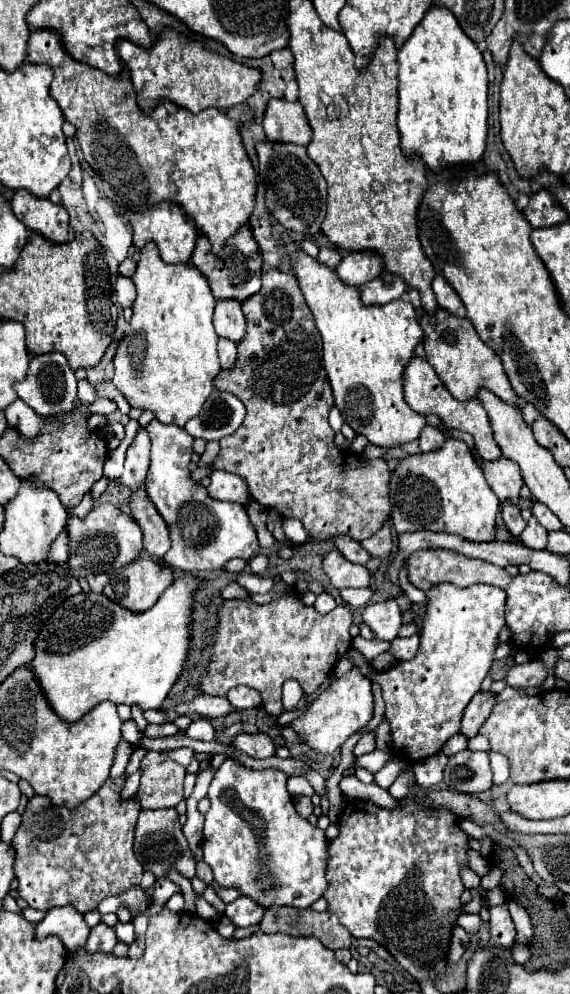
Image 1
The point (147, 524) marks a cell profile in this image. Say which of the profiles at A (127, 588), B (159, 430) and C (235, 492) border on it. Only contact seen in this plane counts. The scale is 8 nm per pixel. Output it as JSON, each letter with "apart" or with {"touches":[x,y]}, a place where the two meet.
{"A":{"touches":[153,558]},"B":{"touches":[161,517]},"C":"apart"}

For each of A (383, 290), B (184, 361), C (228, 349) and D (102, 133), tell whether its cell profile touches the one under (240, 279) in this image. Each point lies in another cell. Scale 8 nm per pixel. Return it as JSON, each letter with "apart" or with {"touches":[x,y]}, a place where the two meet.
{"A":"apart","B":{"touches":[205,278]},"C":"apart","D":{"touches":[224,243]}}

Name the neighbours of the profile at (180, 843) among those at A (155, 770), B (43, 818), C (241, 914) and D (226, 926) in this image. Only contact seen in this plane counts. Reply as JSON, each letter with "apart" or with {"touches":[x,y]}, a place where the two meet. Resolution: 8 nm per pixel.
{"A":{"touches":[158,808]},"B":{"touches":[133,843]},"C":"apart","D":"apart"}

